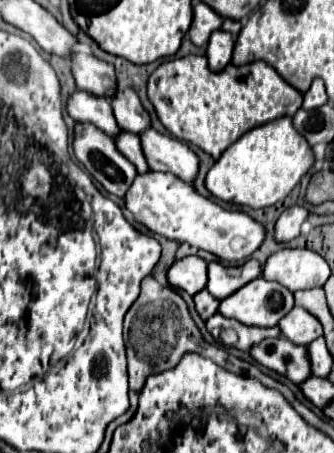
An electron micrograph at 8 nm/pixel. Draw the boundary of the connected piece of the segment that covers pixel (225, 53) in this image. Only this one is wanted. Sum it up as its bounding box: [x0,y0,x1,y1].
[206,30,234,72]

